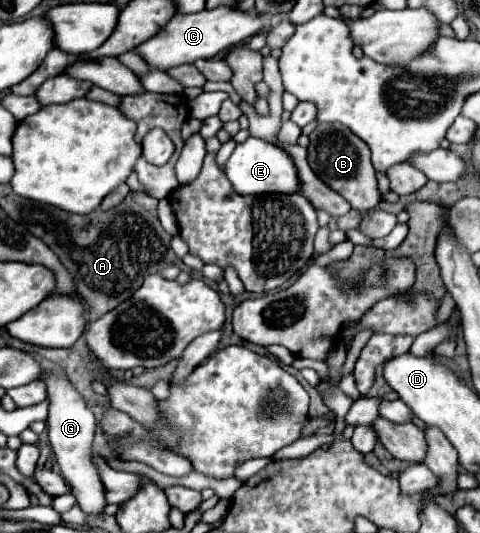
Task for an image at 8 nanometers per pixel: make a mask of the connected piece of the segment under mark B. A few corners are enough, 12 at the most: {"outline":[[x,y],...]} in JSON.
{"outline":[[318,123],[308,163],[352,209],[380,203],[370,149],[346,125]]}

